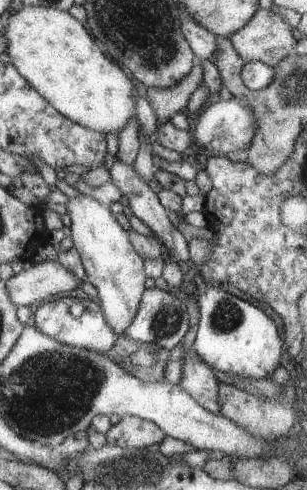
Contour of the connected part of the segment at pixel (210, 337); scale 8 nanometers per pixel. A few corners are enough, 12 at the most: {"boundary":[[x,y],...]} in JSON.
{"boundary":[[199,278],[200,361],[268,379],[283,340],[261,308]]}

